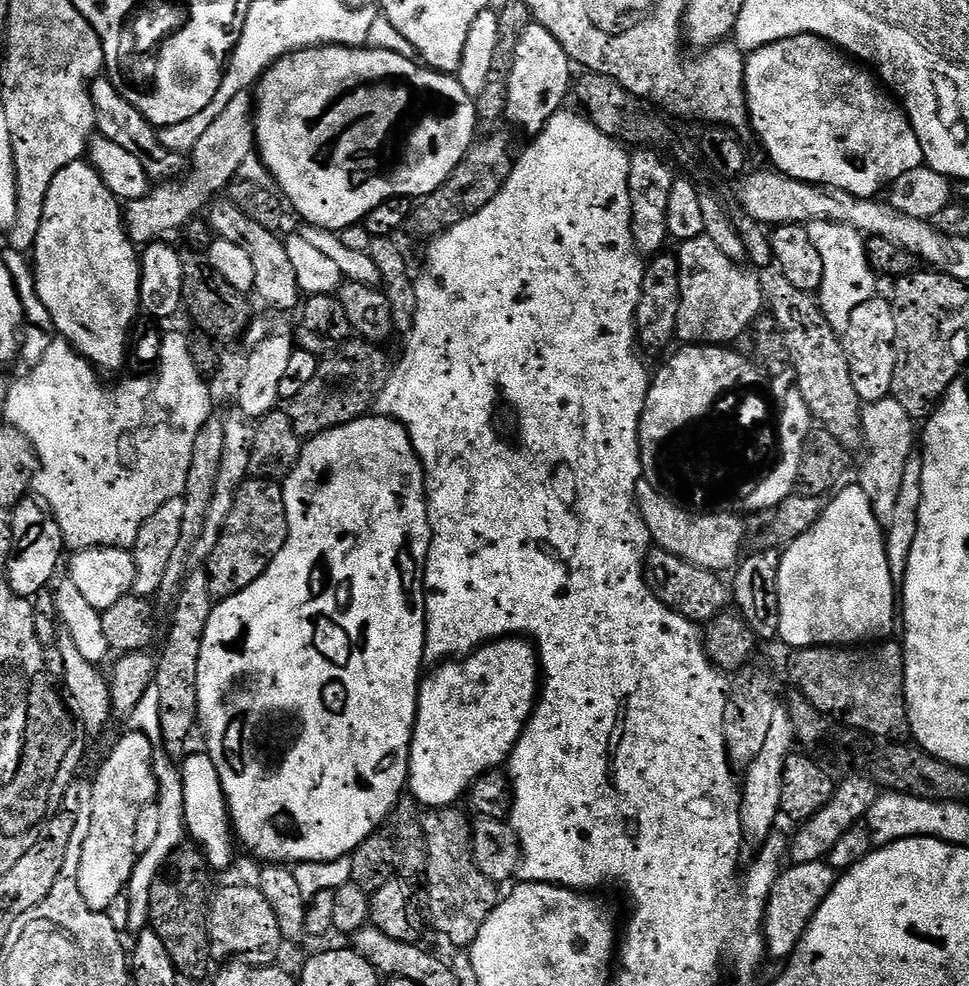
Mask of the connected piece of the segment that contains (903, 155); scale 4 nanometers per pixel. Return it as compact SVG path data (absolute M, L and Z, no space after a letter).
M820 36L786 38L747 53L744 61L744 89L748 99L750 128L751 131L756 131L756 136L760 139L761 146L768 151L768 156L772 159L771 167L775 171L795 180L804 180L807 184L823 184L829 188L846 190L850 194L861 198L872 198L880 194L876 192L882 191L881 193L883 193L895 180L902 178L902 174L906 174L908 171L919 168L924 164L922 146L914 134L912 123L909 122L903 107L881 87L877 77L871 71L868 71L868 73L863 72L863 70L868 71L861 67L859 63L849 59L841 49L829 44L828 41L823 40Z

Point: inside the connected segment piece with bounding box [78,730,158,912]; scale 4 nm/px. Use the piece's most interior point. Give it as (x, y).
(126, 784)

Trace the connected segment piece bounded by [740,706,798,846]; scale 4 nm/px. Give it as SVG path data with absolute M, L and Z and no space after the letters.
M787 707L774 710L774 718L770 721L770 731L766 737L764 749L758 754L751 766L742 776L742 795L740 797L740 817L744 831L745 845L763 845L769 835L777 831L776 819L781 819L780 803L782 802L782 774L786 770L786 758L793 755L797 747L796 727L792 721L792 713Z

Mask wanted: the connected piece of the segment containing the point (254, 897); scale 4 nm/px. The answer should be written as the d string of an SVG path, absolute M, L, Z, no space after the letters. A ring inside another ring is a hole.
M228 884L224 889L217 891L212 898L212 909L208 912L208 937L212 940L213 957L239 958L245 964L254 968L266 968L277 963L280 956L280 947L286 944L282 930L278 930L278 917L274 914L274 906L266 902L259 886L252 888L248 884Z

